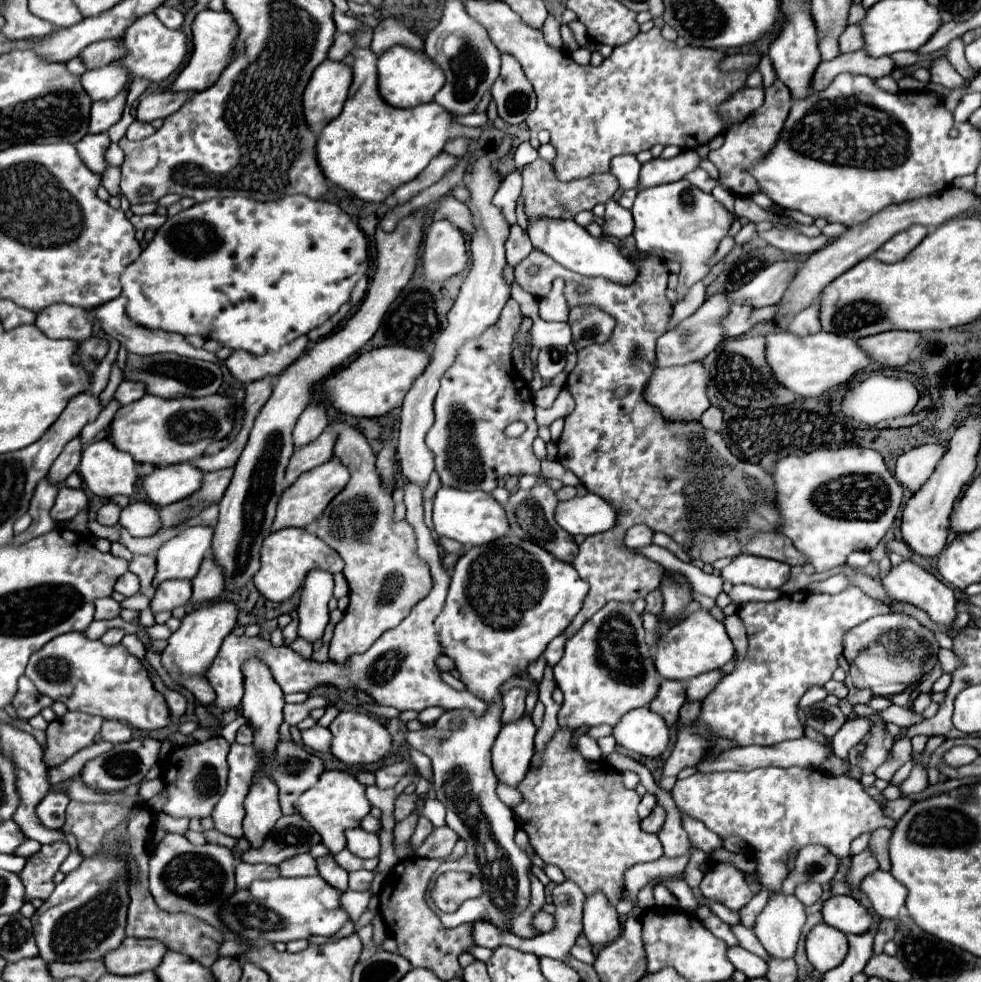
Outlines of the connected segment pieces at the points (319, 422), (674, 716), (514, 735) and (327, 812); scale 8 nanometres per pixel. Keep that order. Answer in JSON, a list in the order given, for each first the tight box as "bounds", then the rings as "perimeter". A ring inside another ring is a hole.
[{"bounds":[294,403,328,447],"perimeter":[[[314,403],[304,409],[300,415],[296,429],[294,429],[294,445],[302,447],[314,441],[324,429],[328,427],[328,415],[326,415],[326,405],[324,403]]]},{"bounds":[650,679,686,727],"perimeter":[[[664,679],[656,699],[650,703],[650,709],[658,713],[666,721],[668,727],[672,727],[678,721],[678,711],[684,705],[684,701],[686,701],[684,683]]]},{"bounds":[492,715,536,787],"perimeter":[[[524,715],[516,723],[502,725],[492,745],[492,769],[500,783],[516,787],[526,777],[534,755],[534,735],[536,727],[530,715]]]},{"bounds":[296,771,370,855],"perimeter":[[[324,771],[320,781],[304,791],[296,801],[296,813],[302,815],[322,837],[322,843],[330,849],[332,855],[346,847],[344,831],[350,827],[358,827],[360,821],[370,813],[370,801],[366,799],[366,787],[358,783],[350,773],[344,771]]]}]

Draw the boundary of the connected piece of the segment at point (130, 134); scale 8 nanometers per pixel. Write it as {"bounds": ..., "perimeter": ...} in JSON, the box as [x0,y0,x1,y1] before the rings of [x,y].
{"bounds":[126,121,156,139],"perimeter":[[[134,121],[128,131],[126,131],[126,137],[128,139],[144,139],[148,135],[152,135],[156,129],[150,125],[150,123],[142,123],[142,121]]]}

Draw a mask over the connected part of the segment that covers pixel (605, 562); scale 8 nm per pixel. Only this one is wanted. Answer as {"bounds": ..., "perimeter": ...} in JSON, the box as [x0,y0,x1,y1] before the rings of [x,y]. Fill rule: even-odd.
{"bounds":[514,235,782,639],"perimeter":[[[632,235],[622,239],[624,247],[622,253],[630,259],[634,259],[640,265],[638,279],[624,287],[616,285],[604,277],[580,277],[578,273],[570,273],[556,261],[552,261],[548,255],[542,255],[540,251],[532,251],[514,271],[516,281],[520,287],[528,293],[532,293],[536,299],[544,297],[552,281],[556,277],[562,277],[566,281],[564,295],[568,299],[570,307],[576,305],[596,305],[602,311],[610,313],[616,319],[616,329],[612,331],[610,339],[602,345],[590,345],[586,349],[578,351],[578,365],[568,375],[566,389],[574,397],[574,411],[564,421],[564,431],[558,441],[558,461],[570,469],[588,491],[608,499],[612,505],[620,509],[620,521],[614,529],[588,537],[574,559],[574,569],[578,575],[590,585],[590,593],[584,599],[584,605],[580,613],[574,617],[574,621],[564,629],[566,639],[578,633],[578,629],[608,601],[620,601],[620,603],[634,603],[636,599],[646,597],[648,591],[656,589],[656,585],[646,585],[646,569],[640,569],[636,565],[636,553],[630,551],[622,539],[626,529],[630,529],[636,523],[644,523],[654,531],[664,531],[670,535],[692,559],[702,559],[704,563],[714,563],[722,557],[736,557],[742,553],[744,541],[750,541],[760,531],[774,531],[776,523],[782,521],[780,513],[776,513],[776,485],[768,471],[764,471],[760,465],[754,463],[742,463],[736,455],[730,453],[720,433],[704,429],[700,421],[666,421],[658,408],[650,405],[644,399],[644,389],[652,377],[652,371],[656,365],[652,361],[656,359],[656,339],[668,331],[668,323],[672,317],[672,305],[666,299],[666,283],[668,283],[668,263],[660,257],[650,257],[644,261],[638,261],[632,253],[636,251]],[[536,265],[538,273],[530,275],[528,267]],[[578,287],[586,287],[588,291],[584,295],[578,293]]]}

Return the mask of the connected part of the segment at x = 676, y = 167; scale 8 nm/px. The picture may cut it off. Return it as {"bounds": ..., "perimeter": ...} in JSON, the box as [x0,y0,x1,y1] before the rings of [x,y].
{"bounds":[640,151,700,189],"perimeter":[[[682,151],[672,159],[652,159],[642,165],[640,171],[640,189],[656,187],[660,183],[680,181],[686,173],[694,171],[700,163],[696,151]]]}

